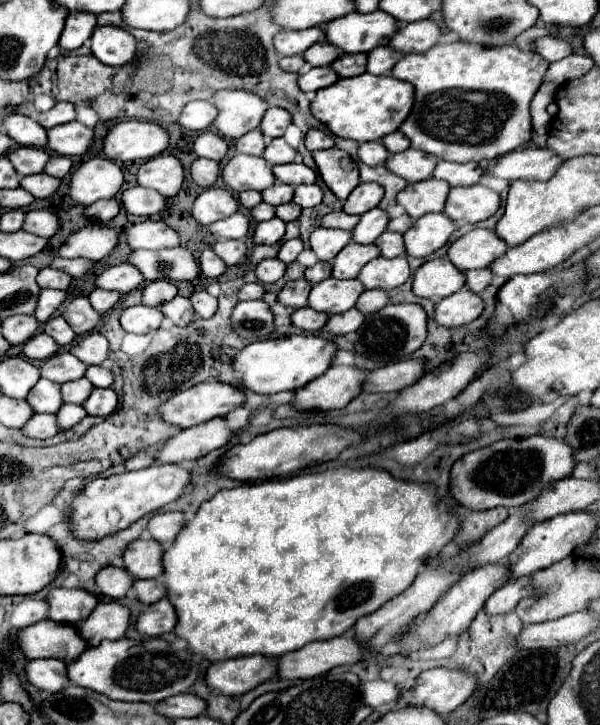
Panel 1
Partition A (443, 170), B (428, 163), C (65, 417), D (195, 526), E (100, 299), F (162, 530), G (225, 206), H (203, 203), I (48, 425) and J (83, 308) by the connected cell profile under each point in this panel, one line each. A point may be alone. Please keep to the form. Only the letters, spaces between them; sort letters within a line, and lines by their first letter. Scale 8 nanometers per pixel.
A
B
C
D
E
F
G H
I
J

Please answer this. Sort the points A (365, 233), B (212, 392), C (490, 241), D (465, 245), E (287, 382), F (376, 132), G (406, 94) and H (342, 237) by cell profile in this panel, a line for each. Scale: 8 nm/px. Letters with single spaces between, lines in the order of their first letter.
A
B
C D
E
F G
H

